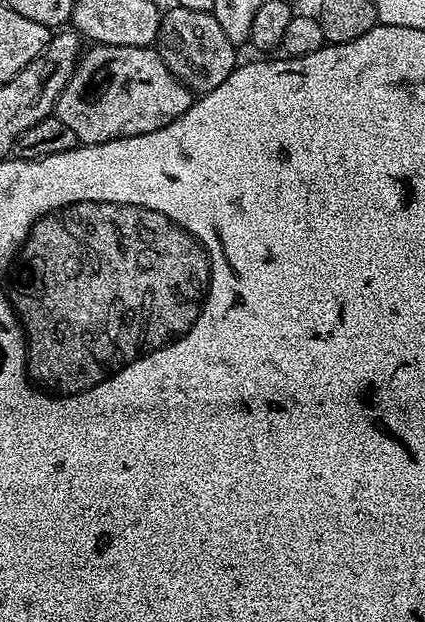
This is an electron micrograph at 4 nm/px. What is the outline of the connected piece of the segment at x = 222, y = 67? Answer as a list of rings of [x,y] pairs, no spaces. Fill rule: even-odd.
[[[173,6],[169,12],[165,11],[160,18],[158,51],[164,65],[194,94],[203,94],[222,86],[222,82],[226,82],[226,78],[230,78],[232,71],[238,67],[237,45],[226,38],[222,26],[218,26],[218,18],[202,10]]]

